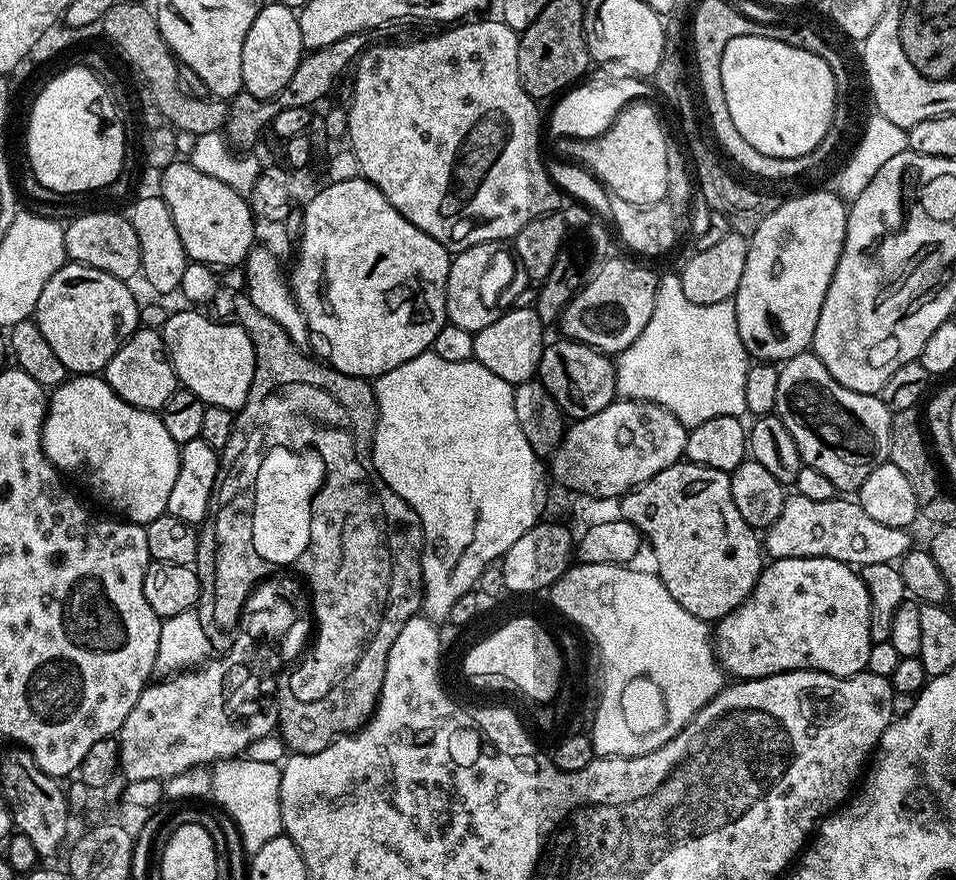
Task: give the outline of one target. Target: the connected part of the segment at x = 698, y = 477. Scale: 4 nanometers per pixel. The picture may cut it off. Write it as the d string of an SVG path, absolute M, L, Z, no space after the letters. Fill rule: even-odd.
M681 462L654 474L650 482L642 482L642 486L630 489L626 495L619 497L619 515L639 530L641 537L652 547L652 556L656 559L654 571L661 582L670 590L670 598L682 606L682 610L690 610L694 618L705 622L718 622L726 614L730 614L754 590L760 572L756 568L740 566L734 572L730 560L704 560L700 558L700 550L696 544L702 536L686 534L686 522L692 518L694 508L704 506L704 494L720 494L724 486L730 486L731 475L722 470L714 470L710 466Z

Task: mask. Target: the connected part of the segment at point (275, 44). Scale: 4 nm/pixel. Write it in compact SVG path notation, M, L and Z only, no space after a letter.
M282 2L265 3L246 34L246 42L242 42L243 91L254 98L272 99L288 86L291 75L305 55L302 30L298 30L297 9L287 8Z

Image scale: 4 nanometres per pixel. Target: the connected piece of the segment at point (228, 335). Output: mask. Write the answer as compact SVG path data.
M173 311L162 329L164 345L168 347L168 357L172 360L172 369L176 371L176 379L183 387L190 389L198 398L202 398L205 405L213 404L239 410L248 400L250 382L254 378L256 359L254 346L246 334L246 330L235 322L219 324L200 312Z

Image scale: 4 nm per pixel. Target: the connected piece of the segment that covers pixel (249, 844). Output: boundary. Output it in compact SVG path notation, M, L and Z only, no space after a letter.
M247 758L219 761L211 769L211 797L233 818L245 853L257 852L270 840L281 835L280 786L281 767L278 764L256 762Z

